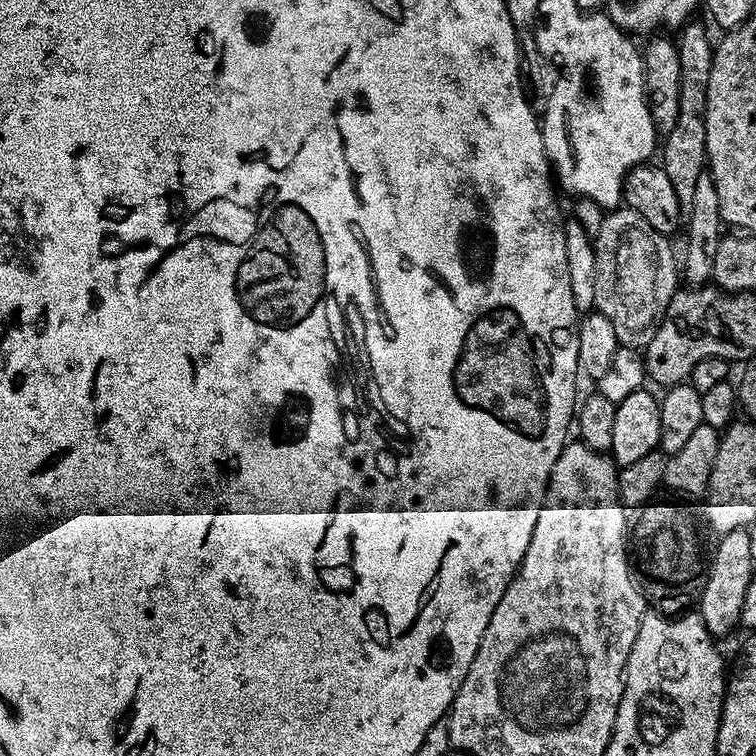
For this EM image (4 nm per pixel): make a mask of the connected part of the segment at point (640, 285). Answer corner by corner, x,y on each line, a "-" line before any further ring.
627,206
609,211
594,236
595,311
610,318
621,345
643,345
649,339
650,329
663,316
670,298
678,291
678,260
672,257
668,240
665,233
654,230
642,214

